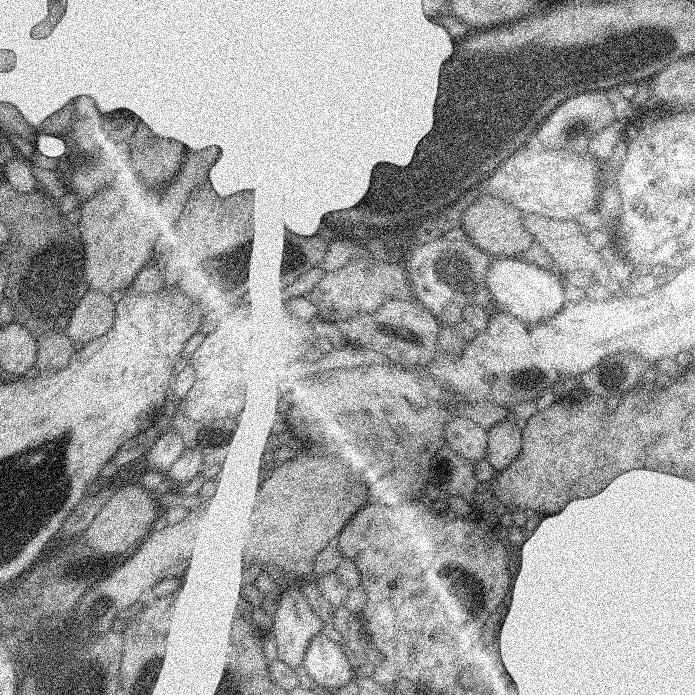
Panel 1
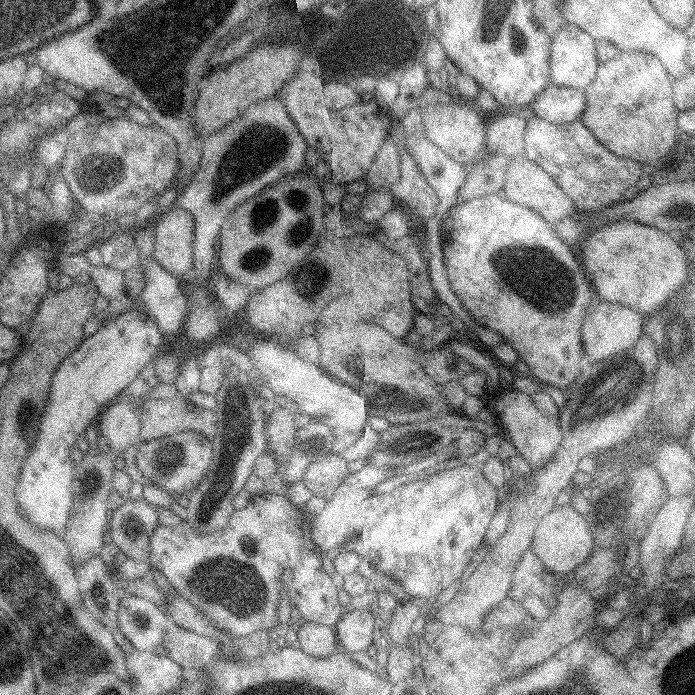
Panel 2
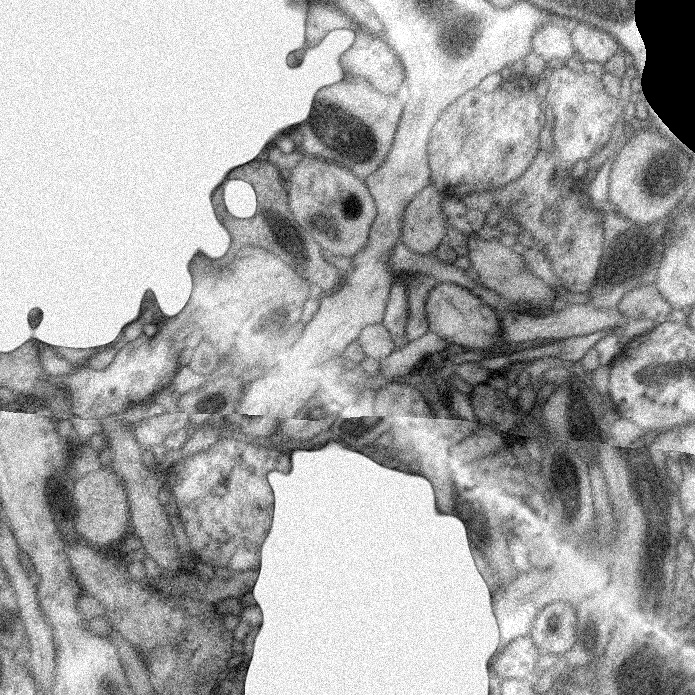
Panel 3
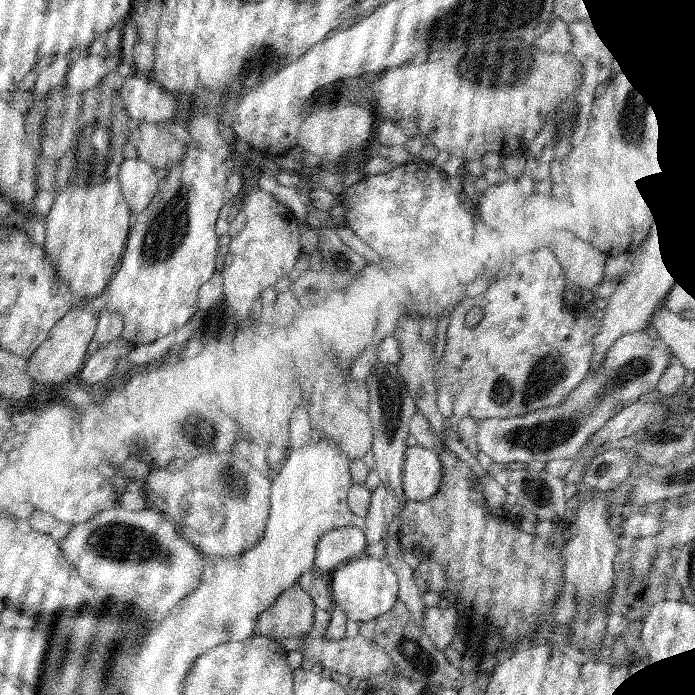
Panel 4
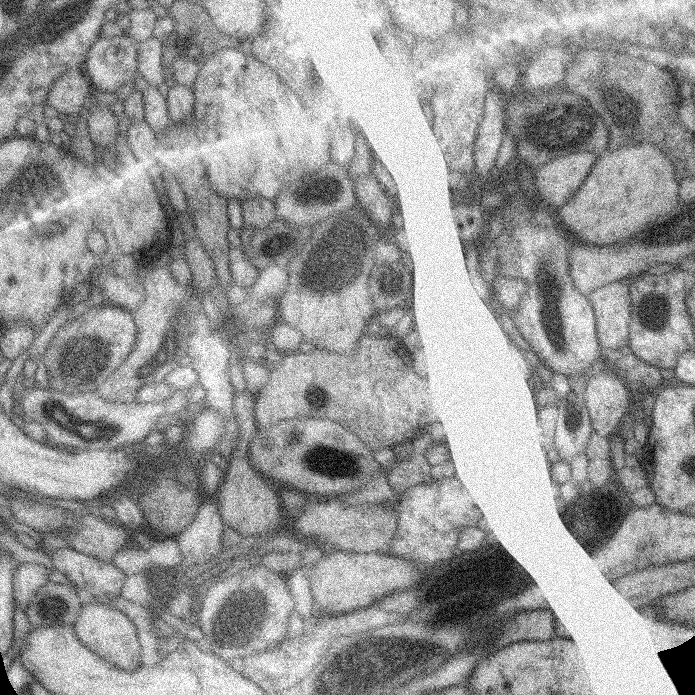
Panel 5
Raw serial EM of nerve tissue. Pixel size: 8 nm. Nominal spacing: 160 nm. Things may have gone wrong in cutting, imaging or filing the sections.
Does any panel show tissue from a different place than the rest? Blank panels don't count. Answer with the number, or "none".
none

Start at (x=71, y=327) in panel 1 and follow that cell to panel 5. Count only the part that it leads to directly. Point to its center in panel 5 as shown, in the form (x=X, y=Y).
(x=559, y=179)

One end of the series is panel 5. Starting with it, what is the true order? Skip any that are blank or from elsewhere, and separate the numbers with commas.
5, 2, 3, 4, 1

